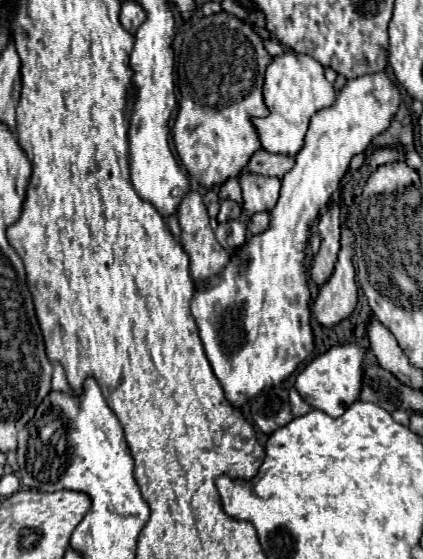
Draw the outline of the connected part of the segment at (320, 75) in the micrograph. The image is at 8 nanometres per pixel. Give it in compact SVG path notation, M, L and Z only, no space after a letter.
M294 54L298 62L276 62L276 58L268 64L264 74L264 102L270 110L266 118L254 118L254 126L260 134L262 148L272 154L286 154L296 156L304 146L304 136L308 132L310 118L326 108L332 106L336 100L332 84L324 78L324 68L308 54Z

